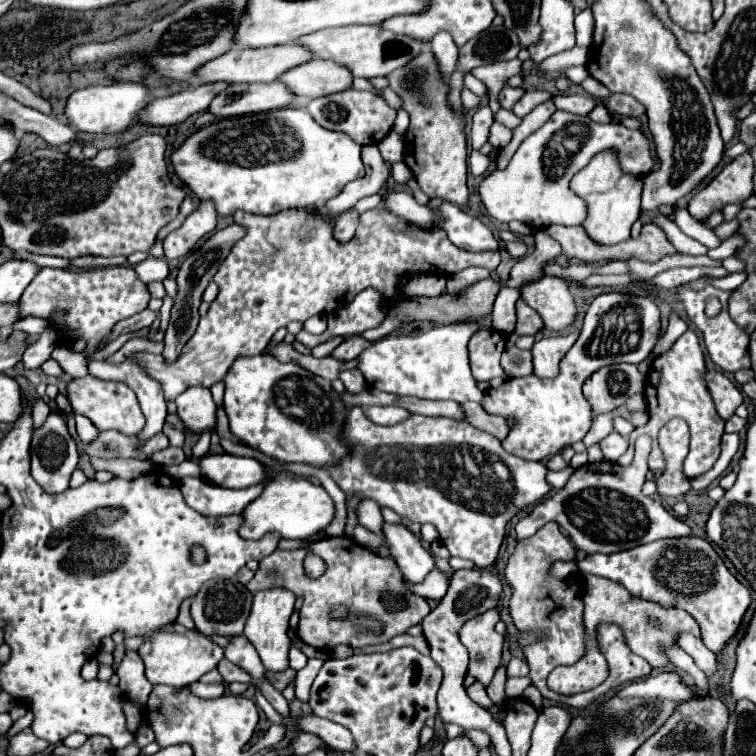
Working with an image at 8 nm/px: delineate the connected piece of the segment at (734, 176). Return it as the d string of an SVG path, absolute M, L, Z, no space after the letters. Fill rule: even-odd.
M748 154L738 156L730 164L722 168L722 172L704 188L700 190L688 204L690 214L696 220L706 218L710 212L726 206L726 204L740 204L754 194L752 186L754 176L754 160Z

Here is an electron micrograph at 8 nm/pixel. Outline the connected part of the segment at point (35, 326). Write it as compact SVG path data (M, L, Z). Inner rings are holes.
M22 318L22 320L16 320L12 324L14 330L26 330L26 332L38 332L40 330L46 330L48 328L48 322L46 320L40 320L40 318Z

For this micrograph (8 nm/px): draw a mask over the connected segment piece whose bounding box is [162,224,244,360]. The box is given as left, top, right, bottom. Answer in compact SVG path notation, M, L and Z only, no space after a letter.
M230 224L218 232L214 232L198 250L194 250L190 256L184 258L184 262L180 264L176 282L178 282L178 294L174 298L174 306L172 306L172 316L170 316L170 324L166 328L166 338L164 338L164 352L162 356L166 356L166 360L176 360L182 346L188 342L188 338L194 334L196 326L198 326L198 306L202 302L202 294L206 290L206 286L210 284L210 280L214 278L216 270L220 268L220 264L226 260L232 244L236 240L240 240L244 236L244 228L240 228L238 224Z

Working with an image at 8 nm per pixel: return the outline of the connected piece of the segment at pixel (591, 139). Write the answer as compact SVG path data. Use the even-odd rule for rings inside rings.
M556 110L552 114L552 126L536 130L536 136L528 136L504 170L494 170L480 182L478 192L482 204L492 218L506 224L518 220L536 230L544 230L552 224L582 224L586 218L586 206L574 192L570 192L568 182L602 150L612 150L622 172L632 176L644 178L644 174L656 164L650 140L640 130L628 130L618 122L600 124L588 116Z

